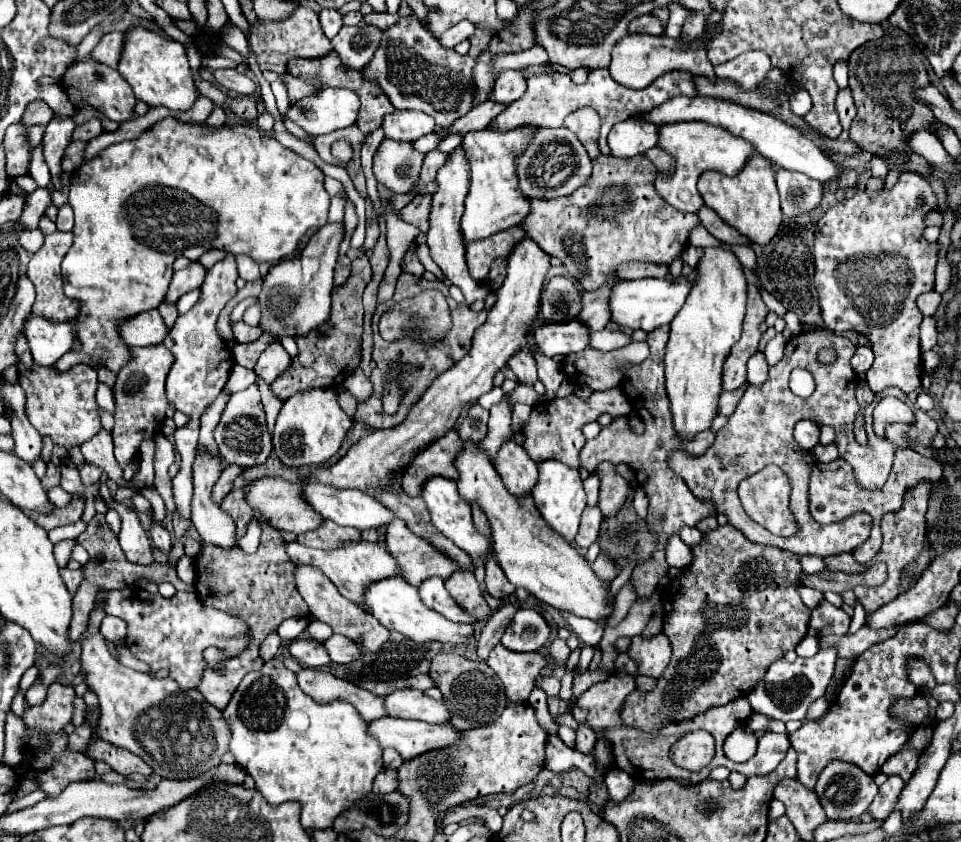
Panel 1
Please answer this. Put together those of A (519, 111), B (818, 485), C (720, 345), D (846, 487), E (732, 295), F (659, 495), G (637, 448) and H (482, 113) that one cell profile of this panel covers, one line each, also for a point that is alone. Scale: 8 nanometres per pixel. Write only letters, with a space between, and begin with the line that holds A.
A
B D
C E
F G
H

